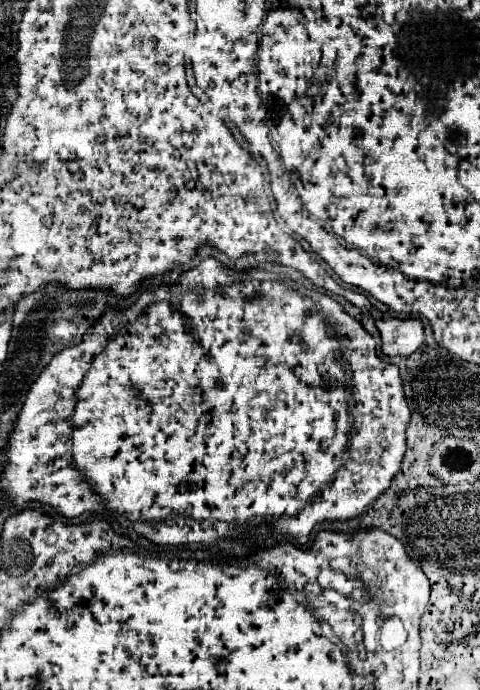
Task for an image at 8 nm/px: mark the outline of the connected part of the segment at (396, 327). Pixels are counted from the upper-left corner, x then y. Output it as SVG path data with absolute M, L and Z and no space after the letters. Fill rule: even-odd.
M381 314L375 318L375 326L381 332L381 352L385 356L409 356L411 352L419 350L423 344L423 324L415 318L393 318L389 314Z

